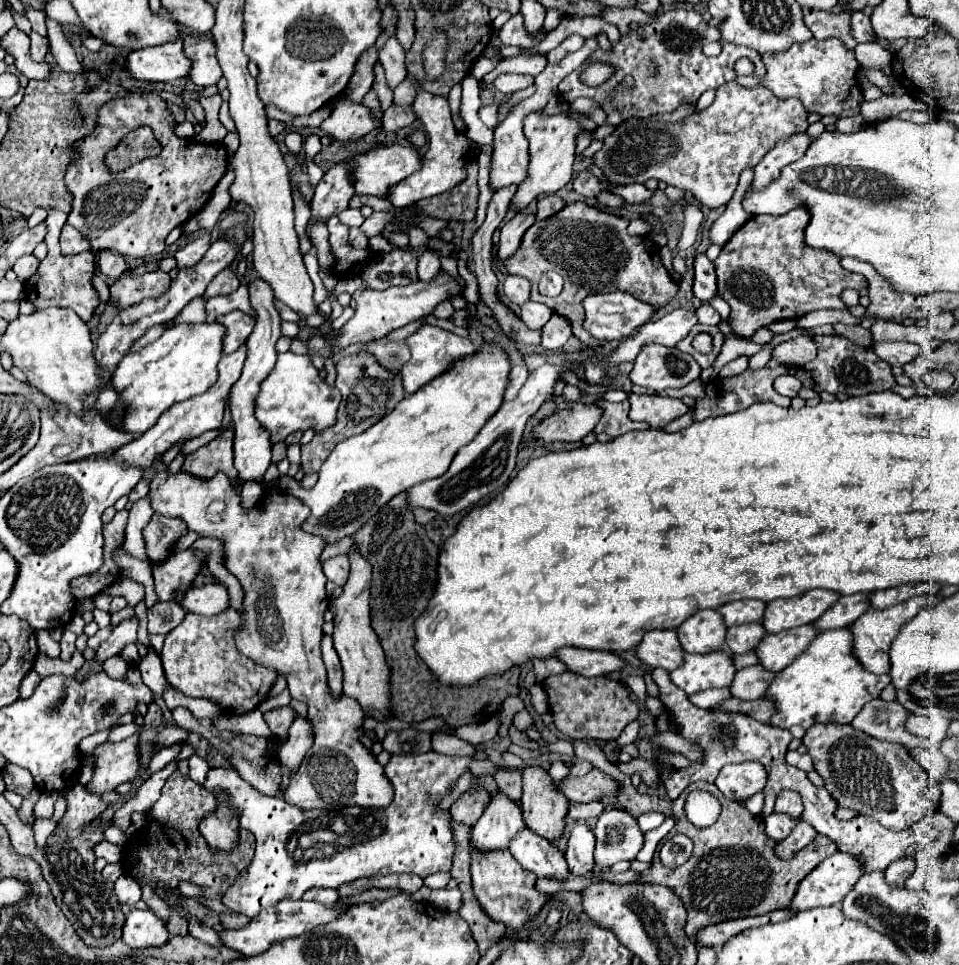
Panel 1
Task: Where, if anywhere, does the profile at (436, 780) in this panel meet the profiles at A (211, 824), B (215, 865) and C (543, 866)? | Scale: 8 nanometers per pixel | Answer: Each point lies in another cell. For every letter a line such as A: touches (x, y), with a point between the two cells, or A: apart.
A: touches (230, 807)
B: touches (251, 859)
C: apart

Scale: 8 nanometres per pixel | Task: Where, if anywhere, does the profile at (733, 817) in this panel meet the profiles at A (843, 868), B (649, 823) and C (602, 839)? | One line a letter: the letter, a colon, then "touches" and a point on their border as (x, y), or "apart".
A: touches (808, 874)
B: touches (654, 811)
C: touches (627, 810)

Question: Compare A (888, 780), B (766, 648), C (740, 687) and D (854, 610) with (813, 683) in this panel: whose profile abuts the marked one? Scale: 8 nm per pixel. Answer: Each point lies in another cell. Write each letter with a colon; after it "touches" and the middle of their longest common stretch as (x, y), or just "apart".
A: touches (828, 722)
B: touches (801, 653)
C: touches (769, 684)
D: touches (834, 628)

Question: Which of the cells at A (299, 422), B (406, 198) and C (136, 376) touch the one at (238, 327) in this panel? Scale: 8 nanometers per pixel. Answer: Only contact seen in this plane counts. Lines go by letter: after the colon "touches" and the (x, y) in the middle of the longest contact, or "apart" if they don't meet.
A: apart
B: apart
C: touches (225, 335)

